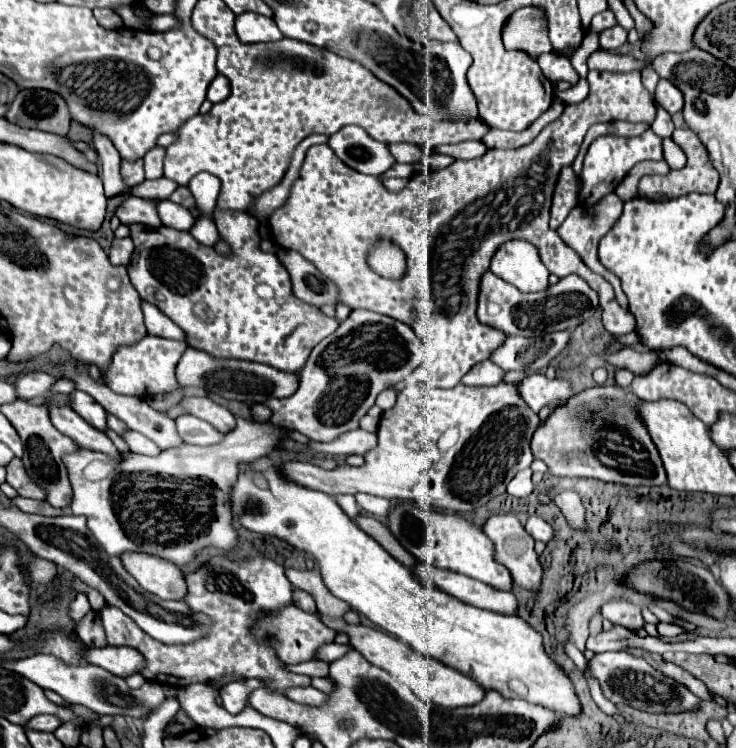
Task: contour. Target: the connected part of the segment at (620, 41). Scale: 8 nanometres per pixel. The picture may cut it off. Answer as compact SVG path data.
M613 26L613 28L599 32L599 46L605 50L615 50L623 46L625 42L627 42L627 30L621 26Z

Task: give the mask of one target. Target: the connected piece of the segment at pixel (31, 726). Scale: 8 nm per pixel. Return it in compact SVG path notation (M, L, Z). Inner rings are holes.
M35 716L27 722L27 730L41 730L41 732L55 732L59 728L59 718L55 716Z

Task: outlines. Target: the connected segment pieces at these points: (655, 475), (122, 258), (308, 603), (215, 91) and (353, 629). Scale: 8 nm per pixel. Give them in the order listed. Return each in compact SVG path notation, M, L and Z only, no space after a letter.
M593 386L573 394L567 404L557 406L545 422L537 426L531 438L531 452L535 458L543 460L551 474L555 476L577 476L577 478L597 478L603 482L617 482L625 486L659 486L667 482L665 468L657 446L653 444L649 430L639 416L641 398L637 398L629 388L619 386Z
M115 238L111 244L111 250L109 250L109 260L113 264L129 264L133 250L135 250L135 246L133 246L131 238Z
M295 588L295 590L293 590L293 600L295 600L293 604L299 606L301 610L305 610L305 612L315 612L315 602L313 602L313 596L311 596L311 594Z
M221 74L215 76L215 80L209 84L209 90L207 90L206 99L212 103L223 102L227 96L231 94L231 88L229 88L229 80Z
M321 616L321 620L333 630L337 630L337 632L341 630L341 632L349 634L349 644L355 650L359 650L371 664L385 668L399 682L407 684L427 704L437 704L437 706L445 706L445 708L459 708L459 706L475 706L485 698L485 690L479 688L479 684L471 682L471 678L463 676L461 672L455 672L453 668L441 664L435 658L413 652L407 644L403 644L401 640L397 640L381 630L375 630L369 626L351 626L347 622L337 622L327 616Z

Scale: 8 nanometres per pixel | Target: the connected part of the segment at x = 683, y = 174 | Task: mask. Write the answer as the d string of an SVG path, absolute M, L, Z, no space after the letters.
M677 128L673 132L673 142L685 152L687 156L687 164L681 170L669 170L669 174L661 176L661 174L653 174L653 176L643 176L639 180L639 196L647 196L649 200L671 200L683 194L691 194L691 192L703 192L703 194L713 194L717 190L717 182L719 182L719 174L713 168L713 164L707 158L707 150L703 148L703 144L699 142L699 138L689 130L689 128Z

